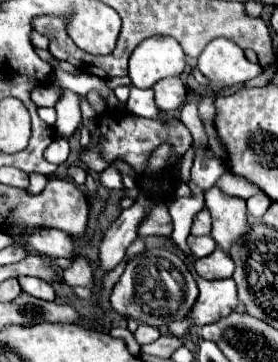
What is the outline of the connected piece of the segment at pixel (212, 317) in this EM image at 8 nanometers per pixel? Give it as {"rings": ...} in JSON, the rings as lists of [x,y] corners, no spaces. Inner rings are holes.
{"rings":[[[190,267],[196,285],[198,285],[198,299],[192,305],[192,311],[180,319],[168,325],[168,331],[176,337],[184,337],[194,327],[204,327],[208,323],[216,323],[218,319],[230,315],[238,307],[238,295],[234,279],[222,279],[222,281],[208,281],[196,275],[196,271]]]}

